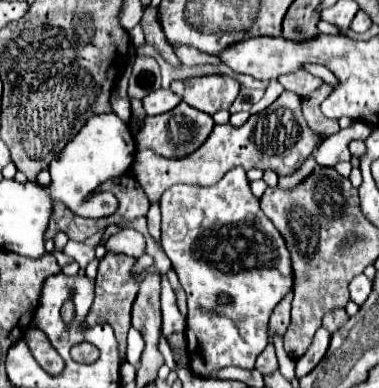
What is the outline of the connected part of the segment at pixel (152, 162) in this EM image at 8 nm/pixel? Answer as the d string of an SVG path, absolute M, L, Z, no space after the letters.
M283 91L275 103L271 103L265 111L251 115L249 121L241 127L233 127L231 123L227 125L215 125L213 133L209 135L209 141L193 153L193 157L185 157L183 161L165 161L163 157L157 157L155 153L137 151L133 171L137 177L137 183L141 179L181 179L181 183L191 183L191 185L215 185L227 171L233 167L243 167L245 171L257 167L261 171L275 171L279 175L291 175L295 173L305 159L319 147L323 139L309 129L305 123L305 117L301 113L301 99L291 93Z

